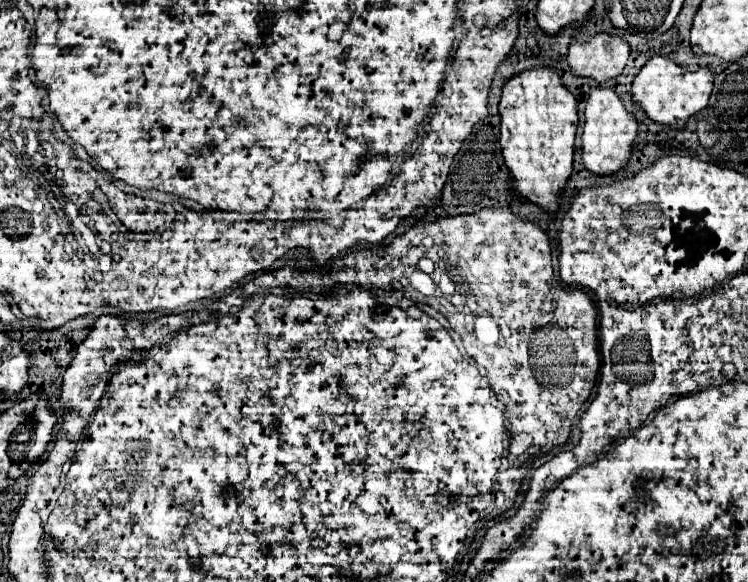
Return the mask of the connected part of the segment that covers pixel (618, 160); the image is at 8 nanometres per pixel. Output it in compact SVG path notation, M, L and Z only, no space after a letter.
M595 86L589 92L583 130L583 164L593 174L613 174L627 164L637 134L637 120L625 110L613 88Z

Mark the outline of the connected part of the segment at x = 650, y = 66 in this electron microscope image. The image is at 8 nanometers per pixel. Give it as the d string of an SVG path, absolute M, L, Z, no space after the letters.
M653 54L635 76L631 94L633 100L645 110L645 114L651 120L673 128L683 128L689 116L695 116L703 108L707 108L711 90L713 90L713 74L709 68L699 68L691 72L687 68L681 68L679 64L675 64L671 58L663 54Z

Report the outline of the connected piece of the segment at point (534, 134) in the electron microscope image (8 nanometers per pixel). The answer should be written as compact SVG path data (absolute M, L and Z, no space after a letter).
M553 66L529 68L503 86L499 102L501 116L501 148L507 168L513 176L513 190L519 196L529 198L533 204L557 210L557 196L563 190L573 168L573 148L577 132L577 100L563 86L561 76Z

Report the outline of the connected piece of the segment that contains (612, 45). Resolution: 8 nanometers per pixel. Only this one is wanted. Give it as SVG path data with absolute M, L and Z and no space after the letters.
M593 34L585 42L571 38L567 62L577 76L589 76L597 82L619 76L629 58L629 44L623 36L615 34Z

